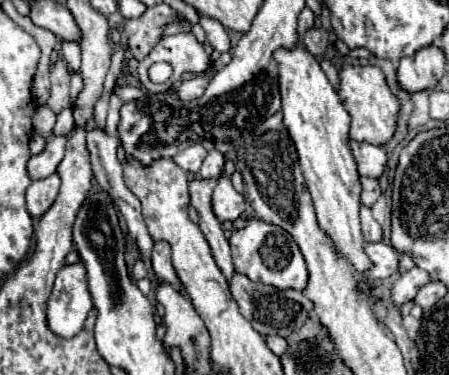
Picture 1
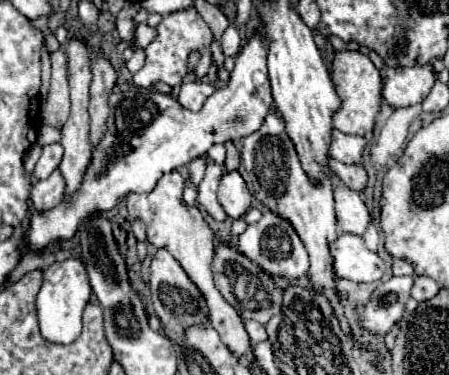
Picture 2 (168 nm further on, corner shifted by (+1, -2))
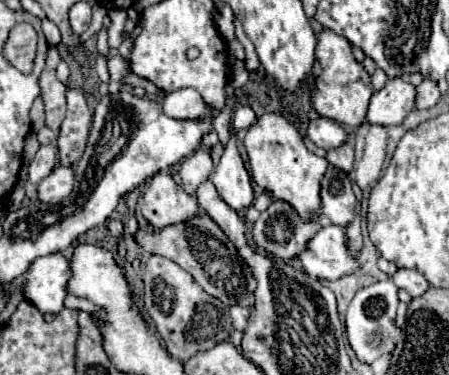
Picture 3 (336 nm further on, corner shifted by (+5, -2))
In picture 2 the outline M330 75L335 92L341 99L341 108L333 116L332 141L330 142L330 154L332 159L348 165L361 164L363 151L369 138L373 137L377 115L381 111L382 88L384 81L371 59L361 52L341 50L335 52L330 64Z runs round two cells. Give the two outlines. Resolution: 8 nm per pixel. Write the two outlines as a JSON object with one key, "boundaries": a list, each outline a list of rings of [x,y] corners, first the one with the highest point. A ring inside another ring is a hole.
{"boundaries":[[[[341,50],[335,52],[334,59],[330,64],[330,75],[335,92],[341,99],[341,108],[333,116],[335,129],[362,137],[373,137],[377,115],[381,111],[382,88],[384,81],[371,59],[361,52]]],[[[333,129],[332,141],[330,142],[332,159],[348,165],[361,164],[363,151],[368,141],[367,137],[343,134],[343,132]]]]}

